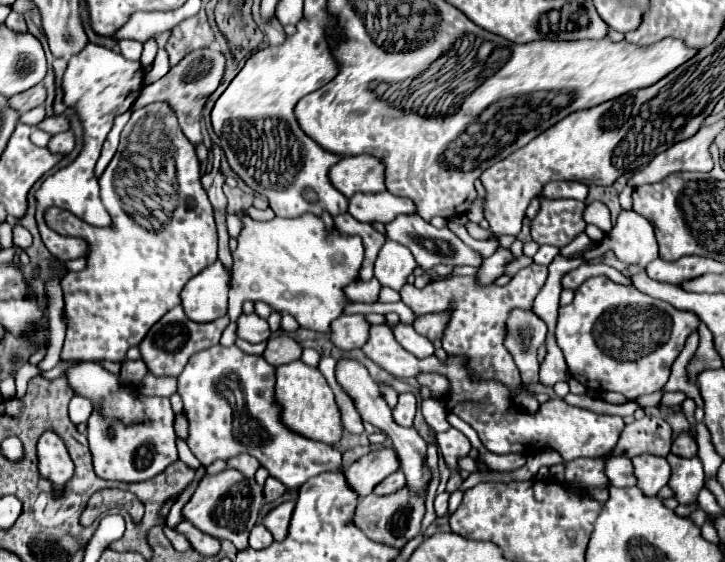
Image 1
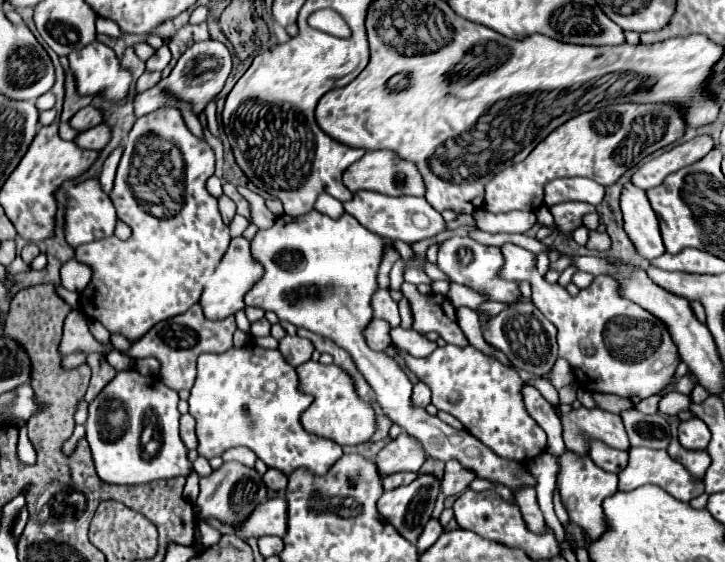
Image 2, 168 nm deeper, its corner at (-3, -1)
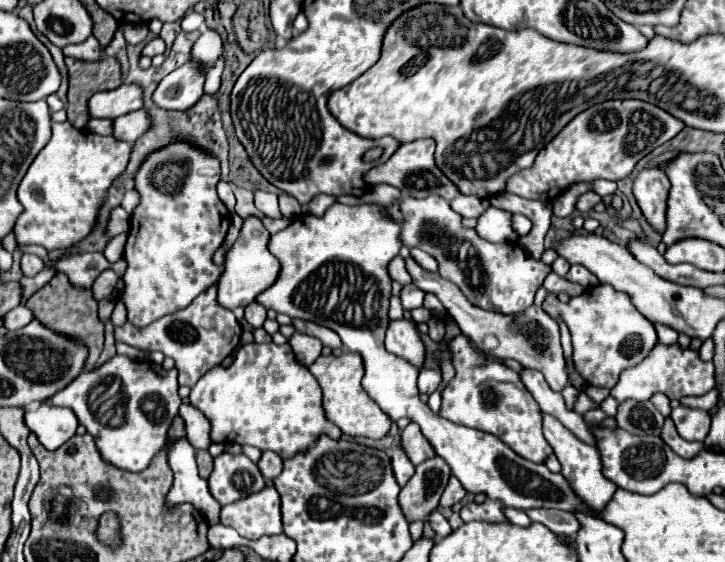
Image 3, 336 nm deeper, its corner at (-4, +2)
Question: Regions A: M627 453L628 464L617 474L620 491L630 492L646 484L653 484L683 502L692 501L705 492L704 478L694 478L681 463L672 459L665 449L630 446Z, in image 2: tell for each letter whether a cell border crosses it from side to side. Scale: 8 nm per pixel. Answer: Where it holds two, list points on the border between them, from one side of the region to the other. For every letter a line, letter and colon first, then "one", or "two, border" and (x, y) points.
A: one

